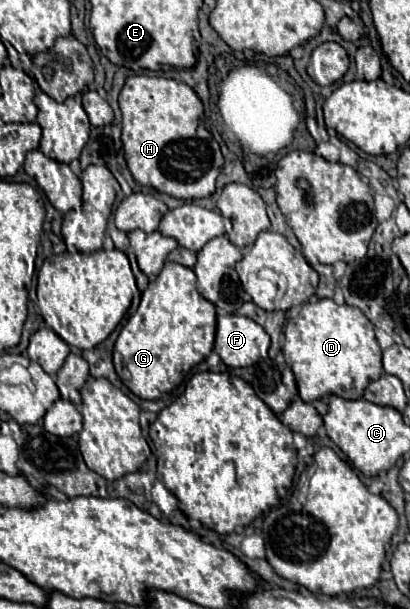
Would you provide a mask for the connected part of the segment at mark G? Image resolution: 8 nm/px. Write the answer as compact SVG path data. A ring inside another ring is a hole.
M166 262L158 278L152 280L148 288L142 292L138 310L134 312L134 316L128 318L128 322L122 326L118 334L112 352L116 374L124 382L124 386L138 398L158 400L162 394L172 392L184 380L190 368L202 362L212 352L214 332L216 332L216 308L212 302L208 302L198 294L196 274L186 266Z

